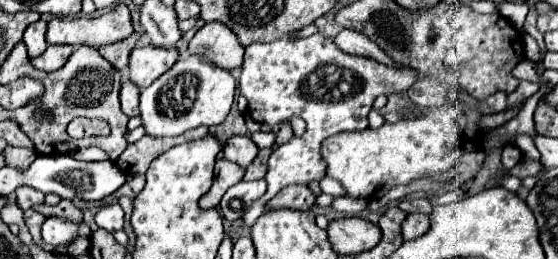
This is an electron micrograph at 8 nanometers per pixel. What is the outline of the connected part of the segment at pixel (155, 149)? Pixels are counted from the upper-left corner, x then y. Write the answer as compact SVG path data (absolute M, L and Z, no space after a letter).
M198 127L190 129L178 137L162 137L162 139L152 139L150 135L144 135L140 141L128 145L128 149L116 159L116 165L126 173L146 173L150 163L164 151L172 149L174 145L188 143L194 139L200 139L208 133L208 127Z

